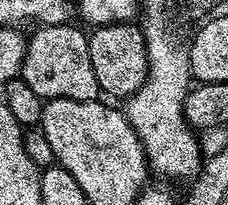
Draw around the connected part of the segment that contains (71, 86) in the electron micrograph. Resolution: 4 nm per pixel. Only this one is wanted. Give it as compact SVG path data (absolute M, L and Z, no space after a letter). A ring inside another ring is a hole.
M74 23L58 26L44 26L36 28L29 34L26 42L26 54L22 64L20 79L40 95L43 102L52 99L76 99L77 101L99 100L100 90L96 83L96 71L92 71L92 55L88 55L89 36L81 33Z

